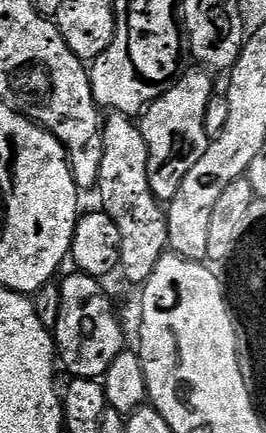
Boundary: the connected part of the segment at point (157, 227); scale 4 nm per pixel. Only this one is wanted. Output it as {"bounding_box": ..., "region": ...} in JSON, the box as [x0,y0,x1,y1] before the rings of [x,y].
{"bounding_box":[98,111,170,283],"region":[[[112,111],[103,122],[102,132],[104,154],[100,164],[98,194],[104,200],[103,208],[116,218],[122,235],[119,268],[124,269],[130,280],[143,283],[158,267],[158,261],[170,245],[166,209],[152,193],[148,178],[148,144],[139,124],[127,113]]]}

